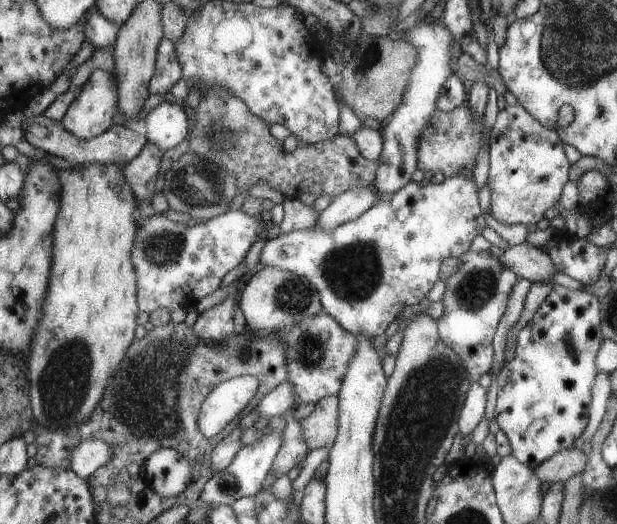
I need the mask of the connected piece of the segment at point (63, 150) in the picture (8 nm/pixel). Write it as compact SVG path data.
M43 115L33 117L23 117L21 119L21 132L28 144L34 148L40 148L46 154L52 154L58 158L73 163L84 165L86 163L115 163L124 161L128 163L141 151L143 144L147 141L145 136L139 135L135 131L127 129L122 125L111 124L104 132L92 138L79 139L70 134L60 121L47 119Z

